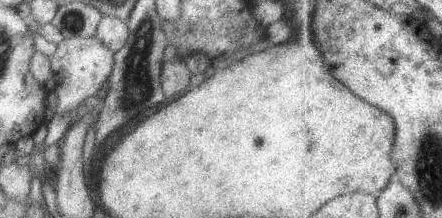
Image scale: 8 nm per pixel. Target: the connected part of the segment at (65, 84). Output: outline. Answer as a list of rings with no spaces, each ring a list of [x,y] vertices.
[[[95,35],[88,38],[64,38],[55,45],[55,51],[49,58],[53,91],[57,99],[54,114],[59,116],[70,113],[84,99],[96,94],[112,71],[113,57],[113,53]]]

